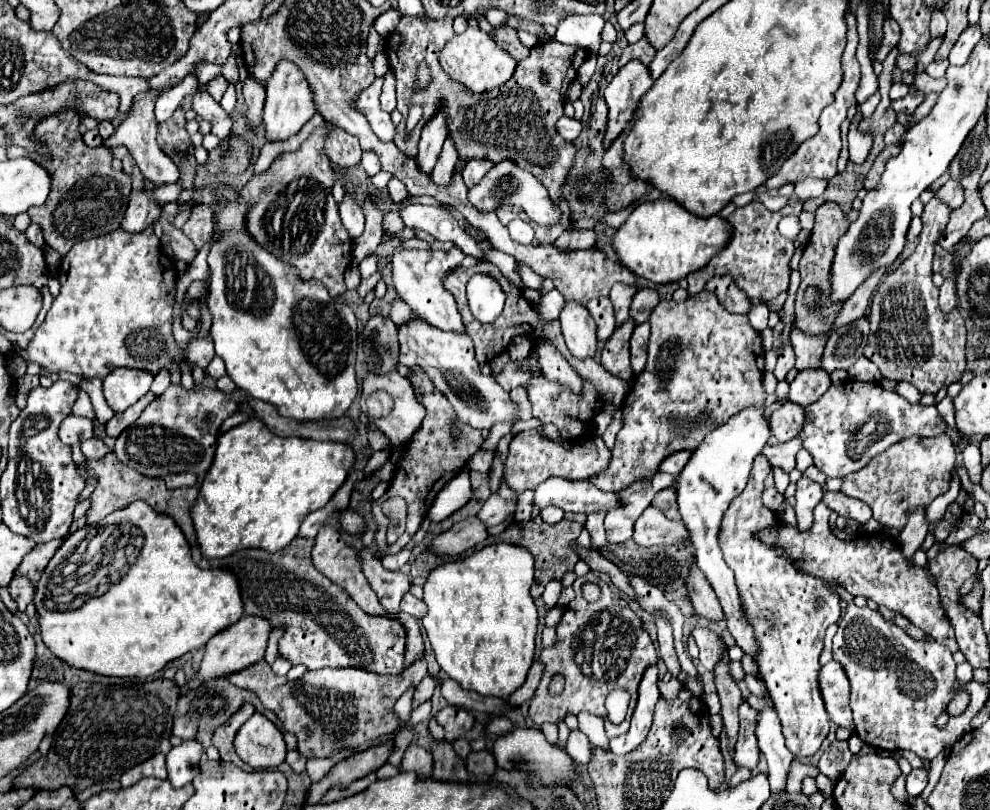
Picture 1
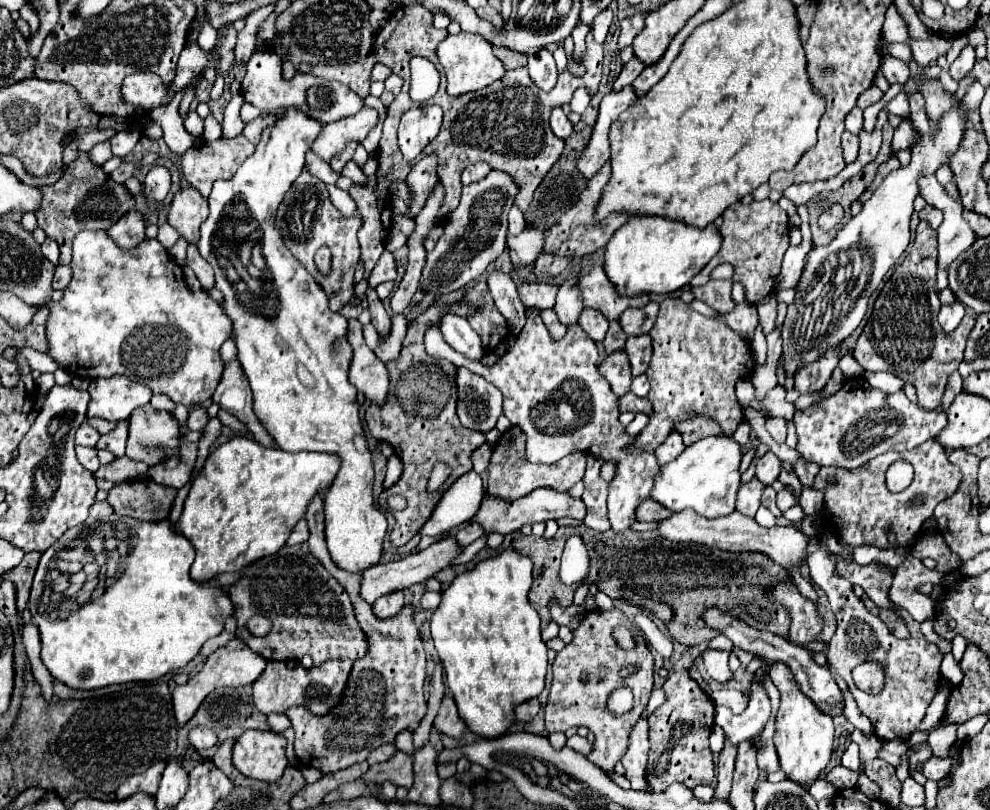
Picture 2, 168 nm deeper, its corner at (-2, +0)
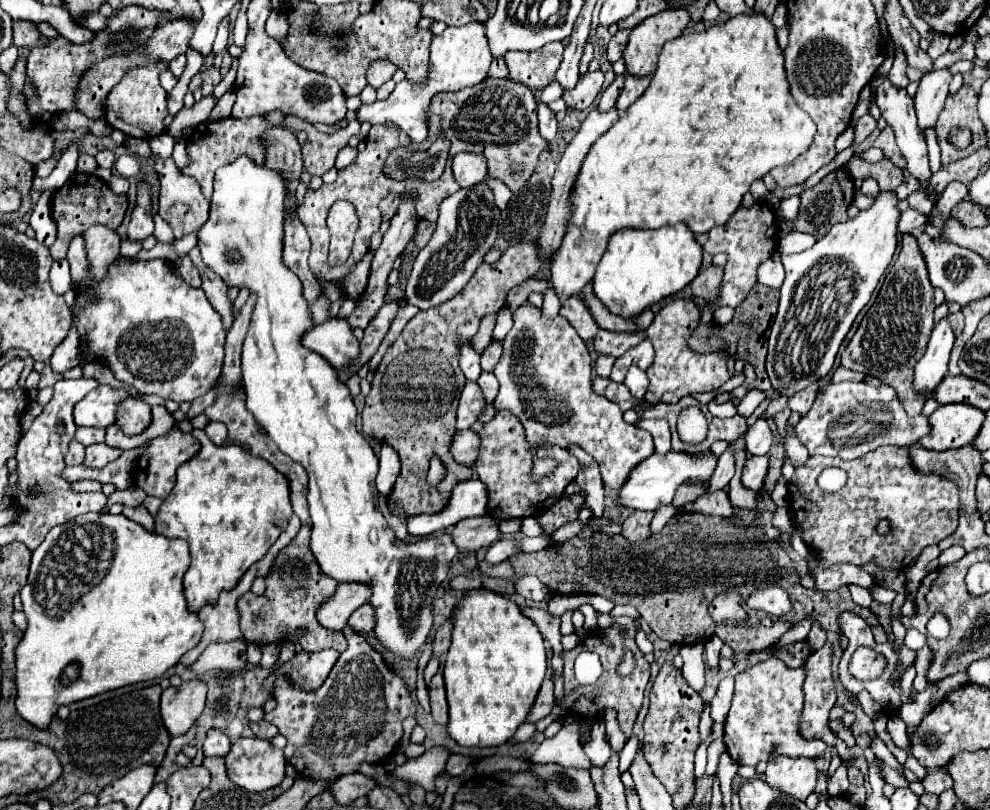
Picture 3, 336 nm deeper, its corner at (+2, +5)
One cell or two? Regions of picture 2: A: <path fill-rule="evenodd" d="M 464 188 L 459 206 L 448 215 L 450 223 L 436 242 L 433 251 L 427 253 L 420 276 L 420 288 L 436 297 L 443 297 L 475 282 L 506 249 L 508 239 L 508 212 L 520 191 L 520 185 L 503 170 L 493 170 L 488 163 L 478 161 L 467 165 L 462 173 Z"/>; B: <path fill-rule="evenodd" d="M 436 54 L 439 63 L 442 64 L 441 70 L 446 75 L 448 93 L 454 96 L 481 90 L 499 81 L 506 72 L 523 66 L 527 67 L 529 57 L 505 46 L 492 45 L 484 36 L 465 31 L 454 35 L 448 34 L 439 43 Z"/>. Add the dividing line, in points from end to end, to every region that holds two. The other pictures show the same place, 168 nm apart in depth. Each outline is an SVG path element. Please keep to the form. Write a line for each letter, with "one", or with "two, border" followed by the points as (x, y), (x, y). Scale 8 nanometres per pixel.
A: two, border (492, 169), (478, 181), (464, 185)
B: two, border (492, 45), (492, 51), (508, 70)

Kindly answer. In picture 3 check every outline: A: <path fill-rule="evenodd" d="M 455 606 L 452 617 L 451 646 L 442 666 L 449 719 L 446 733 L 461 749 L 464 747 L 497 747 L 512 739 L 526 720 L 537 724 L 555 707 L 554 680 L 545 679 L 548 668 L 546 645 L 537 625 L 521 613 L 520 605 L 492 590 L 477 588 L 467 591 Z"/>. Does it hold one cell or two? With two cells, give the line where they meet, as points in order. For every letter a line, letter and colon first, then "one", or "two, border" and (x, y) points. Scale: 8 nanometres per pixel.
A: two, border (545, 679), (527, 715), (528, 719)

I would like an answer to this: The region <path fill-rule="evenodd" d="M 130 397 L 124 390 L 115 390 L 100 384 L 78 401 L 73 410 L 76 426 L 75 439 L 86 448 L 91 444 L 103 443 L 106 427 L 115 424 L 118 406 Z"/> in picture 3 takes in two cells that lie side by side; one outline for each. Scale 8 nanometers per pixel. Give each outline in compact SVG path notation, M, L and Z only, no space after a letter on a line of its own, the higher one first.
M100 384L75 404L73 417L76 428L106 429L115 424L118 406L126 397L130 397L126 391Z
M95 427L76 428L75 439L86 448L91 444L103 443L106 437L106 429Z

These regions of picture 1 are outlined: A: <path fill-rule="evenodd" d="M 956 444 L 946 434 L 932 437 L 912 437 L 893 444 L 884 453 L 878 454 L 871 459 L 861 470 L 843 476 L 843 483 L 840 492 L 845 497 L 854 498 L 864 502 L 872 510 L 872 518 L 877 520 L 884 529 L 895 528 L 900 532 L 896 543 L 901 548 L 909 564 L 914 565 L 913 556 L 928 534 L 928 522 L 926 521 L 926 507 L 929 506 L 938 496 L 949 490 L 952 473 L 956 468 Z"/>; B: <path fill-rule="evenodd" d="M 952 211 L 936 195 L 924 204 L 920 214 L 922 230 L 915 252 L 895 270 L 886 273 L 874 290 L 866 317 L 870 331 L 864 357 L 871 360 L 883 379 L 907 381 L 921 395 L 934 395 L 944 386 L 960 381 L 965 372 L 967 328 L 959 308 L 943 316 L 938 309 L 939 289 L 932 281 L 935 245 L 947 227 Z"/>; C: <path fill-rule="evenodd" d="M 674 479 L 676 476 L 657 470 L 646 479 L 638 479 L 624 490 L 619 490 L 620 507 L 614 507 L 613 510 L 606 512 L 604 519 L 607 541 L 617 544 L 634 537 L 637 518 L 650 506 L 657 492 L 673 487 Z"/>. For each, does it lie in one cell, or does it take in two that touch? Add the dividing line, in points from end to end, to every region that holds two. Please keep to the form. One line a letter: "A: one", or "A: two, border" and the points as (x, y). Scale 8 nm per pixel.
A: two, border (925, 507), (922, 506), (916, 509), (907, 518), (904, 528), (900, 533)
B: one
C: one

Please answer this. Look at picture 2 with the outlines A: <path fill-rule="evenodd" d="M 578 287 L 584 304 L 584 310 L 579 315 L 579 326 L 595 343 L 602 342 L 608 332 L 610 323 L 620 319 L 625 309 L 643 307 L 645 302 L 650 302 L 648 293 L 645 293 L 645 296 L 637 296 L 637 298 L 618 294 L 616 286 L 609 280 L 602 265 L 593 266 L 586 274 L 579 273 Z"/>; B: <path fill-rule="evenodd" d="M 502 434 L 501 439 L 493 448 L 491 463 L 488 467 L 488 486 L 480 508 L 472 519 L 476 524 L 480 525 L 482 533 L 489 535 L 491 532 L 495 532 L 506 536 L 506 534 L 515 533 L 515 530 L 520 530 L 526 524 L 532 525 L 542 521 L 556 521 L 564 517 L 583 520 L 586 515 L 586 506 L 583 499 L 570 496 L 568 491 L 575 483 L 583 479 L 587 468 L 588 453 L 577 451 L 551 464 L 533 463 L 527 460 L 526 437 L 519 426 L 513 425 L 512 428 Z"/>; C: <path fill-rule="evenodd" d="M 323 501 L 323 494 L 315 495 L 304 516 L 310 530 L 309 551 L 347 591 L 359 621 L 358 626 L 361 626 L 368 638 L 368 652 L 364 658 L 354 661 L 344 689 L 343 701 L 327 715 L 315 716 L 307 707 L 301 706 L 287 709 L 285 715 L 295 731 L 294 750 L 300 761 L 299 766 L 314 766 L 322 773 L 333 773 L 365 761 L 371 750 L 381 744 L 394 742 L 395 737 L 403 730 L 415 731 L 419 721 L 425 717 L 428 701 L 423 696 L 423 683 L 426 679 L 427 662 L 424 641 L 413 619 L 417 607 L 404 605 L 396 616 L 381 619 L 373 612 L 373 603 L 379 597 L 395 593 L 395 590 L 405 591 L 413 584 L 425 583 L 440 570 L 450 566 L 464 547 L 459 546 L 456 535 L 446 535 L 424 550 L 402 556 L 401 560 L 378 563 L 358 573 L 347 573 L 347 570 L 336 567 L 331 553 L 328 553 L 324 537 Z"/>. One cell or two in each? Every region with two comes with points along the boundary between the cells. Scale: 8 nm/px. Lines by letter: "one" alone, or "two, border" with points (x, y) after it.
A: two, border (584, 307), (595, 307), (610, 322)
B: two, border (567, 491), (544, 486), (533, 489), (512, 501), (504, 500), (485, 492)
C: two, border (364, 571), (359, 581), (359, 596), (372, 605)

